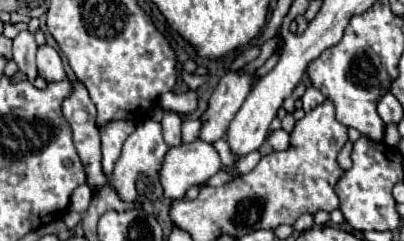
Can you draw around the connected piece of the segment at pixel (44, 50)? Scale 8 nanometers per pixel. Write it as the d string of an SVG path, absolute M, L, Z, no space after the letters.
M49 43L37 47L37 69L39 69L39 77L43 77L47 81L65 79L63 61L61 61L59 53Z

